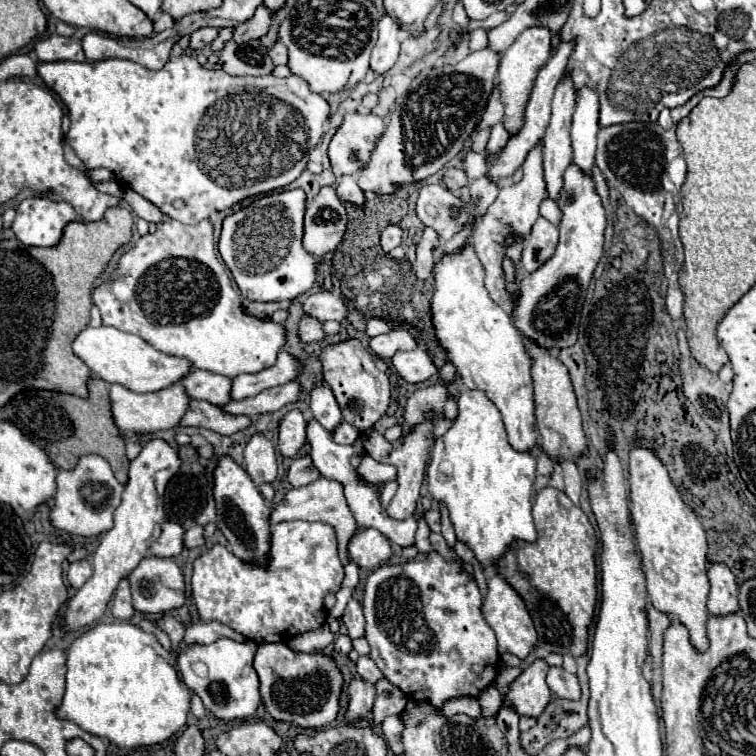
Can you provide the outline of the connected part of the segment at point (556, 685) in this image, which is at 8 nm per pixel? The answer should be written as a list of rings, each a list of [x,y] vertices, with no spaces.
[[[550,667],[546,683],[554,697],[562,697],[568,701],[578,701],[578,697],[580,697],[580,685],[578,685],[576,675],[572,675],[560,667]]]

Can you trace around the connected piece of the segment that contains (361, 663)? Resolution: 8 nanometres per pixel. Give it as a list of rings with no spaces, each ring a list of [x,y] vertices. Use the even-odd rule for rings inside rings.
[[[360,657],[358,663],[356,663],[356,671],[358,671],[358,675],[360,675],[362,679],[366,679],[366,681],[370,681],[370,683],[378,683],[378,681],[384,677],[382,671],[374,665],[374,661],[372,661],[370,657]]]

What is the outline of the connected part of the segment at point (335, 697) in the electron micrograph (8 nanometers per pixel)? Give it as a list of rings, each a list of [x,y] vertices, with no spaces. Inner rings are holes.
[[[260,643],[254,669],[260,677],[262,701],[276,721],[288,721],[302,729],[322,729],[338,717],[344,679],[336,661],[322,651],[298,653],[286,643]]]

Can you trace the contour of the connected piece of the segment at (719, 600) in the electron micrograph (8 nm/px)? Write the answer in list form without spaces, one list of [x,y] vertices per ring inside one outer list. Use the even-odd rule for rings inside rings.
[[[714,563],[708,569],[708,579],[712,585],[708,595],[708,611],[716,617],[738,613],[738,585],[730,569],[724,563]]]

